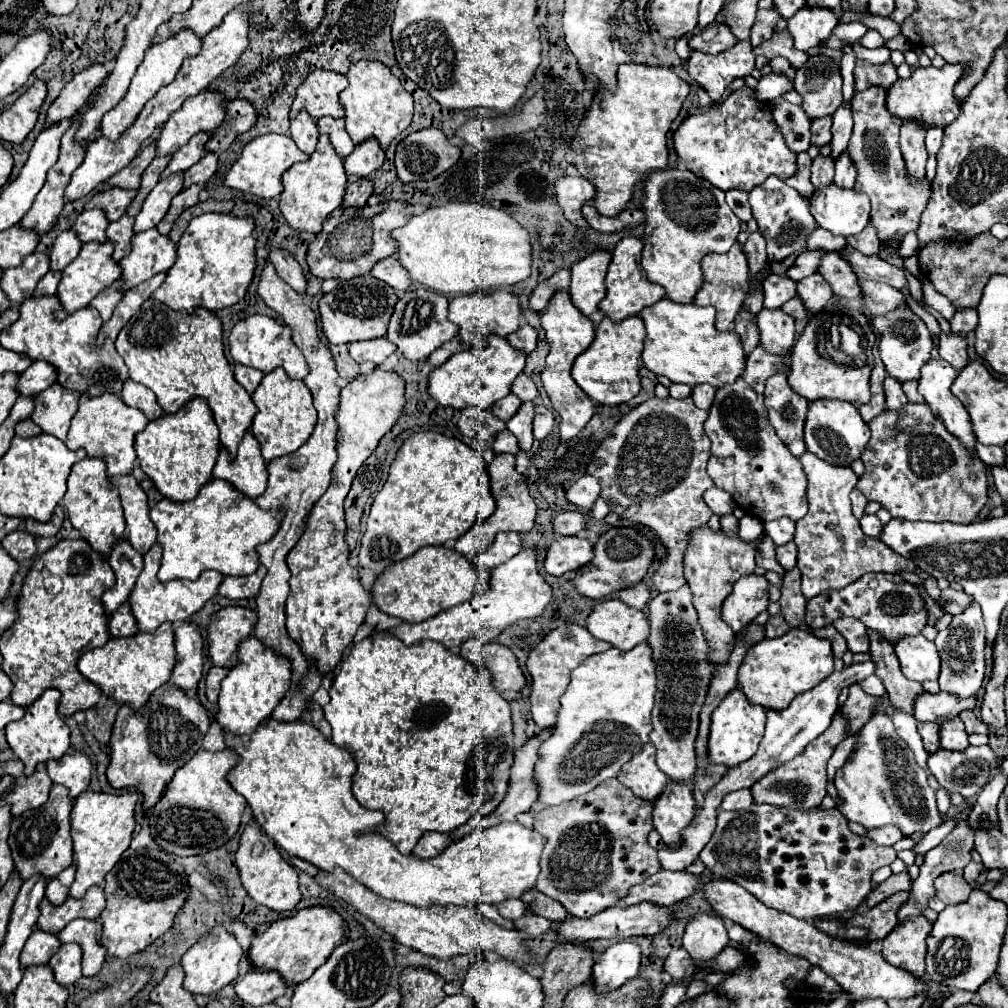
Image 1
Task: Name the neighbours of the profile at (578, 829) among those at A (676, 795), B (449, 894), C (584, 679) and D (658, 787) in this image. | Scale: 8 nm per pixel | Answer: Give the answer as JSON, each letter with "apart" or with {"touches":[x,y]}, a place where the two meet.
{"A":{"touches":[652,815]},"B":{"touches":[541,853]},"C":{"touches":[584,793]},"D":{"touches":[632,791]}}

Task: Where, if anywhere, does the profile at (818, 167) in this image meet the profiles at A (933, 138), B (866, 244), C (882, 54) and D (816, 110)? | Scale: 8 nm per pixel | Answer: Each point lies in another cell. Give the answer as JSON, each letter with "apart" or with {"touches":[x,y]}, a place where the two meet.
{"A":"apart","B":"apart","C":"apart","D":"apart"}

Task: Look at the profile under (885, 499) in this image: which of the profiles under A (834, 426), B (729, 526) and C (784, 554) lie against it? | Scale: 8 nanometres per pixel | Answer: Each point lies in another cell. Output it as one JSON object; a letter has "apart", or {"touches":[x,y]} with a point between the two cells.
{"A":{"touches":[868,440]},"B":"apart","C":"apart"}

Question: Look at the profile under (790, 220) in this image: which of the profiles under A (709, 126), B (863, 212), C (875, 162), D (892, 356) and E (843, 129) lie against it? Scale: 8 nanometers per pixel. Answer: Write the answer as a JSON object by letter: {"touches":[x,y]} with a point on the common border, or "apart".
{"A":{"touches":[766,179]},"B":{"touches":[811,214]},"C":"apart","D":"apart","E":"apart"}

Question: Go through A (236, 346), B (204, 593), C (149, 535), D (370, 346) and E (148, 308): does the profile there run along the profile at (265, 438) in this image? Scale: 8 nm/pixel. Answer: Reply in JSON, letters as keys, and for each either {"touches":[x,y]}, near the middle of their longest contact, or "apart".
{"A":{"touches":[274,369]},"B":"apart","C":"apart","D":"apart","E":{"touches":[256,410]}}

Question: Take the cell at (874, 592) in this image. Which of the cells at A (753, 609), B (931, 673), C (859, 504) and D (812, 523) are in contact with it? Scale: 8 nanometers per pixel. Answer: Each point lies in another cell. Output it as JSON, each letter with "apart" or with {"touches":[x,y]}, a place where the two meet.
{"A":"apart","B":{"touches":[906,636]},"C":"apart","D":{"touches":[852,581]}}

